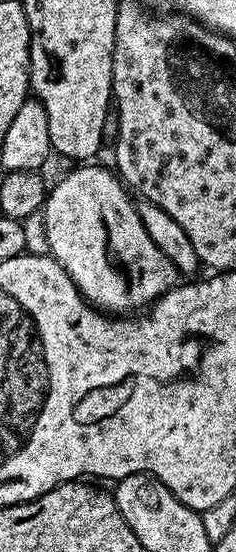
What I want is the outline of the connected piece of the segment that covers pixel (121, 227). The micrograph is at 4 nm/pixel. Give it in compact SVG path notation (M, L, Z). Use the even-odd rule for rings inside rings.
M88 162L73 168L76 169L66 173L46 192L42 217L44 236L48 239L47 251L68 271L84 299L93 308L105 314L132 314L135 308L147 309L176 287L178 273L174 262L170 262L170 258L166 258L166 254L154 246L154 238L144 231L139 207L135 203L132 205L133 197L129 189L111 167L99 168L96 162Z

